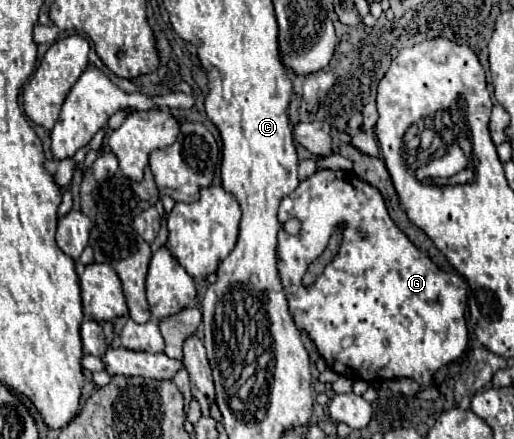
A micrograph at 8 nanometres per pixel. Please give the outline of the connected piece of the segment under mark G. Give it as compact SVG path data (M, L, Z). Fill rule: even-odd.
M315 171L309 179L301 181L293 193L301 195L299 199L297 195L295 199L291 195L281 201L279 221L285 223L289 217L297 217L303 219L303 229L299 237L279 231L279 273L289 297L289 311L295 325L309 333L319 353L335 373L353 381L411 377L421 385L417 393L419 399L439 399L439 389L435 387L433 375L437 369L457 361L463 355L469 339L465 321L465 279L457 273L441 271L425 253L421 253L391 221L379 189L355 177L353 171ZM339 225L343 225L341 259L333 259L313 287L305 289L301 281L307 267L325 251L331 233Z

